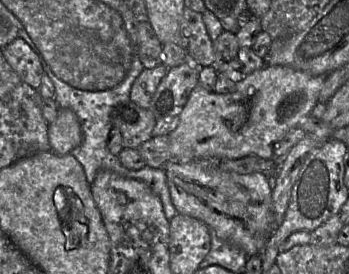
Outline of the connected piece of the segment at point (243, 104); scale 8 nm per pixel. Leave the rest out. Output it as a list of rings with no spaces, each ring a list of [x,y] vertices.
[[[265,65],[242,76],[231,93],[208,92],[197,84],[178,114],[178,126],[169,135],[171,160],[188,163],[246,156],[273,158],[274,143],[310,115],[325,79],[324,75],[315,76],[288,66]]]

